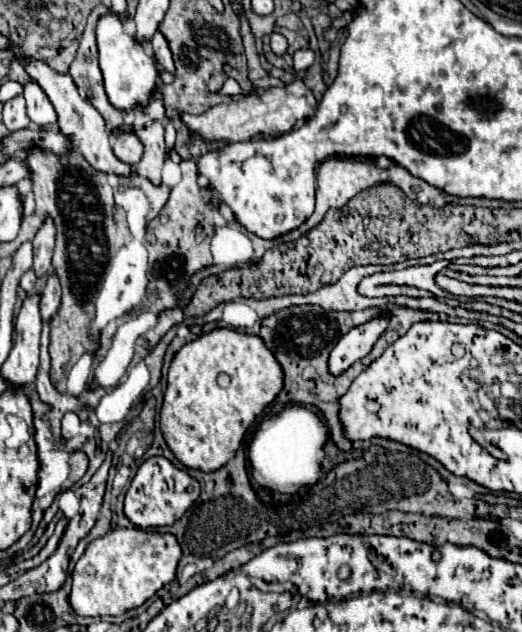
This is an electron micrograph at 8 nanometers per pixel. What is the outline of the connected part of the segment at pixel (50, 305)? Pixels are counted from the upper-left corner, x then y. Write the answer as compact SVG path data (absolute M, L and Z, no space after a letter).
M54 271L48 273L48 283L42 291L42 301L40 301L40 315L44 321L52 319L54 313L58 311L60 307L60 283L58 283L58 277L54 275Z

